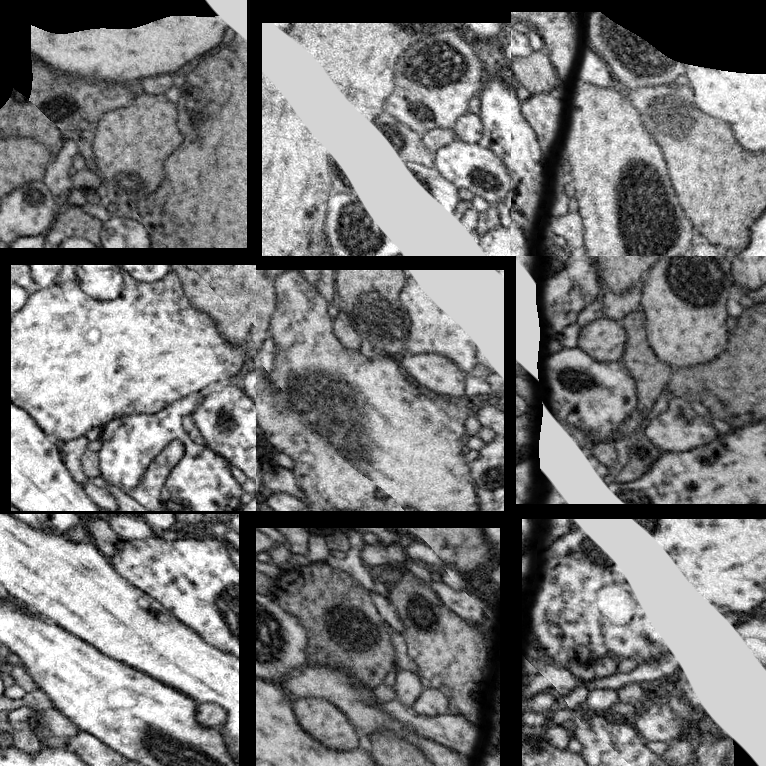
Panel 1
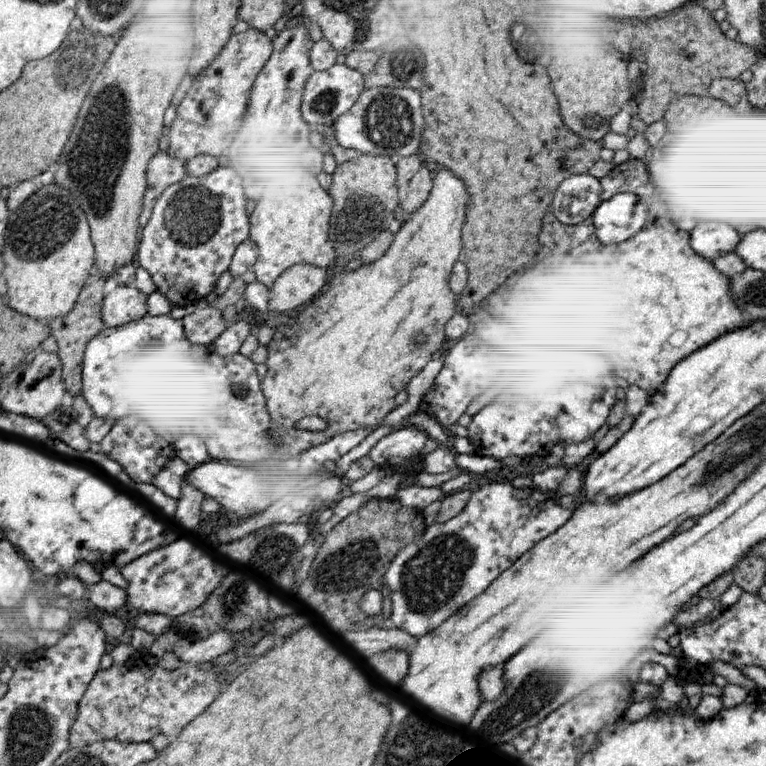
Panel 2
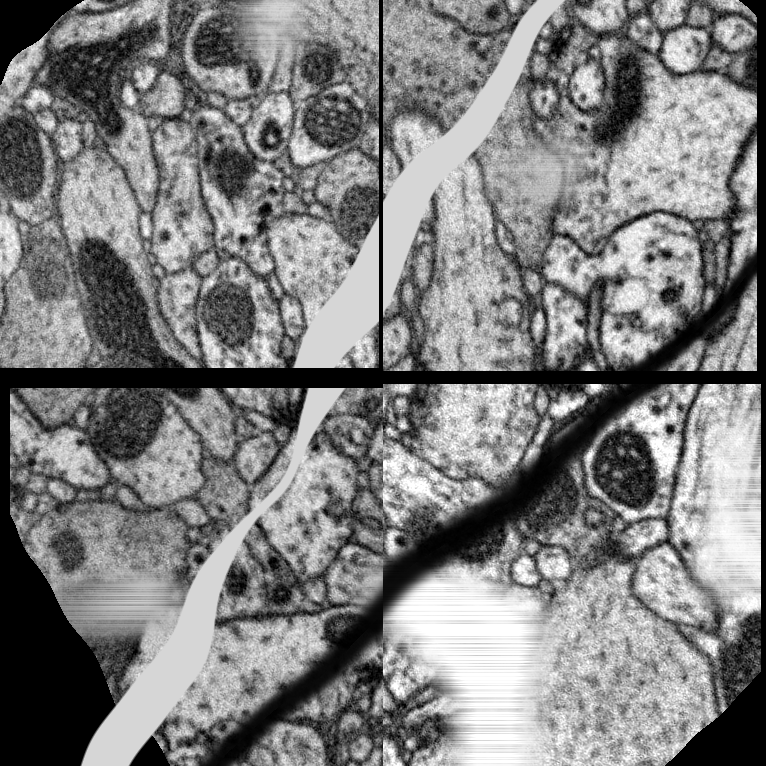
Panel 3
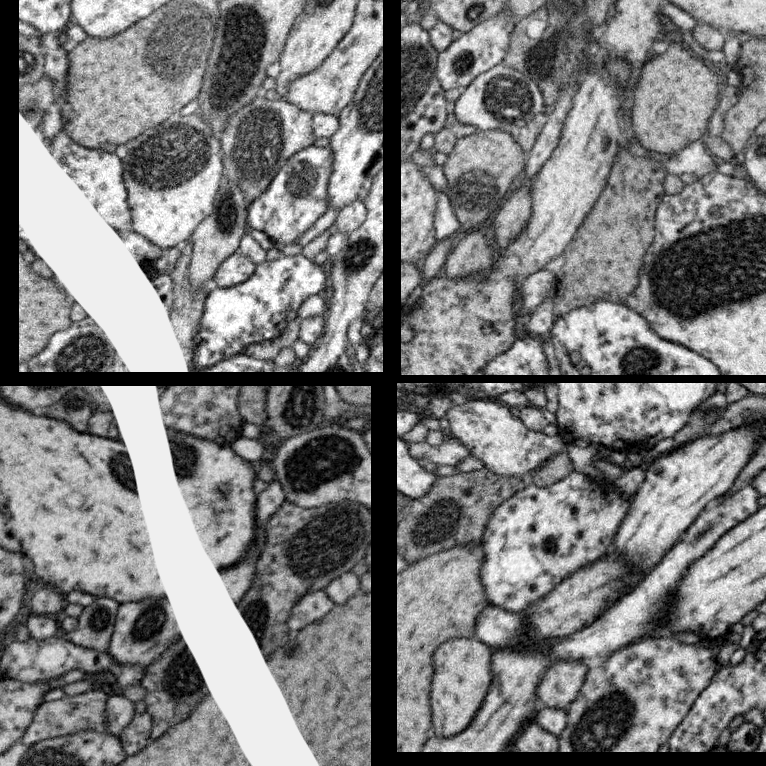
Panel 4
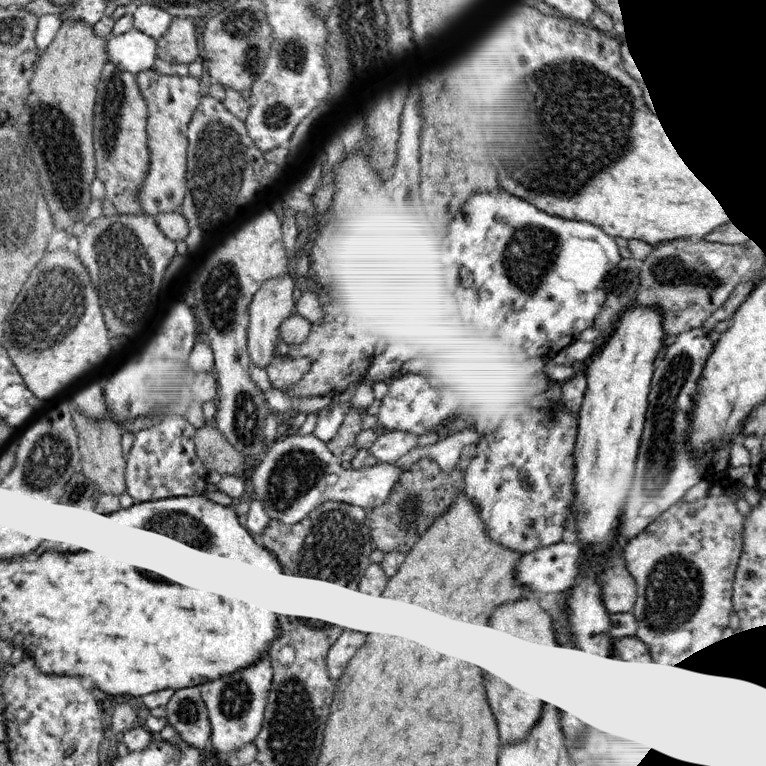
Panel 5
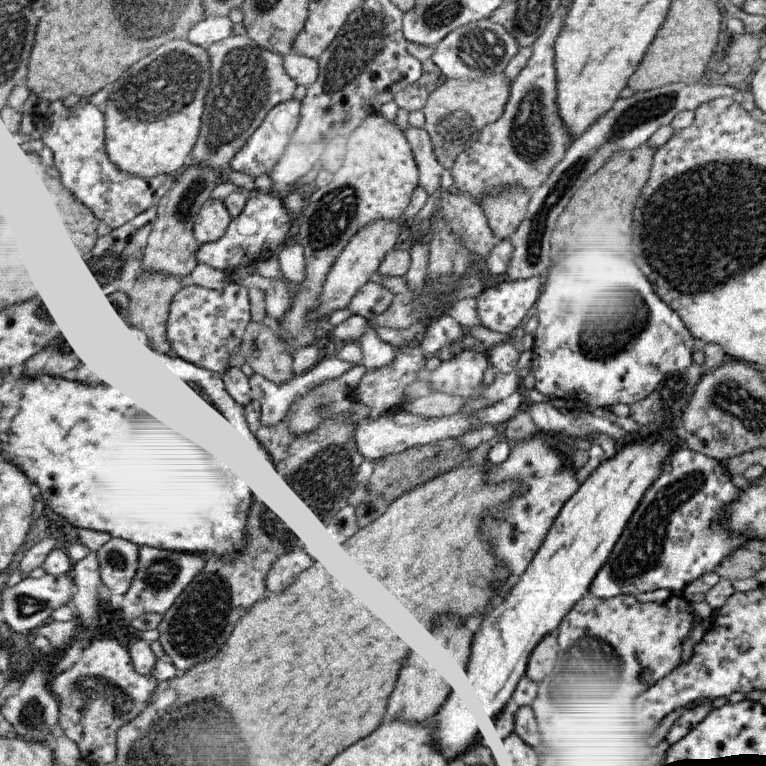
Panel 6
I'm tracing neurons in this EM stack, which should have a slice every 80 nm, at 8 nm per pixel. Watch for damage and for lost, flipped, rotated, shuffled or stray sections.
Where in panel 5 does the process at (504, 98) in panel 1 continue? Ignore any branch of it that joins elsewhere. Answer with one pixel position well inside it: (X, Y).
(232, 181)

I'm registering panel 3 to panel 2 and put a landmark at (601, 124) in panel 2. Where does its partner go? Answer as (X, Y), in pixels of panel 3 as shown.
(500, 8)

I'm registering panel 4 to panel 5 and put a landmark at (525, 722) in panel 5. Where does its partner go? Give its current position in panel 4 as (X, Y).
(459, 733)

